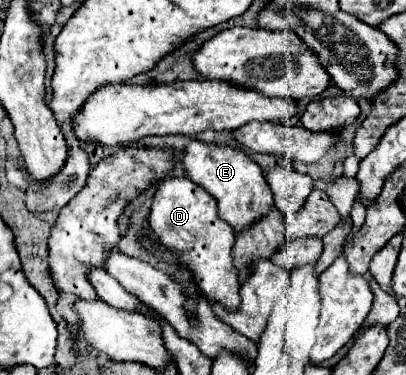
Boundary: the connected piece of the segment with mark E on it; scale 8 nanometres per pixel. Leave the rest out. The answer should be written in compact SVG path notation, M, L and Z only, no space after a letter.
M194 140L188 142L182 152L182 166L192 182L204 186L218 200L220 218L226 220L236 232L262 218L274 204L274 196L268 188L268 182L264 180L262 168L240 148Z

